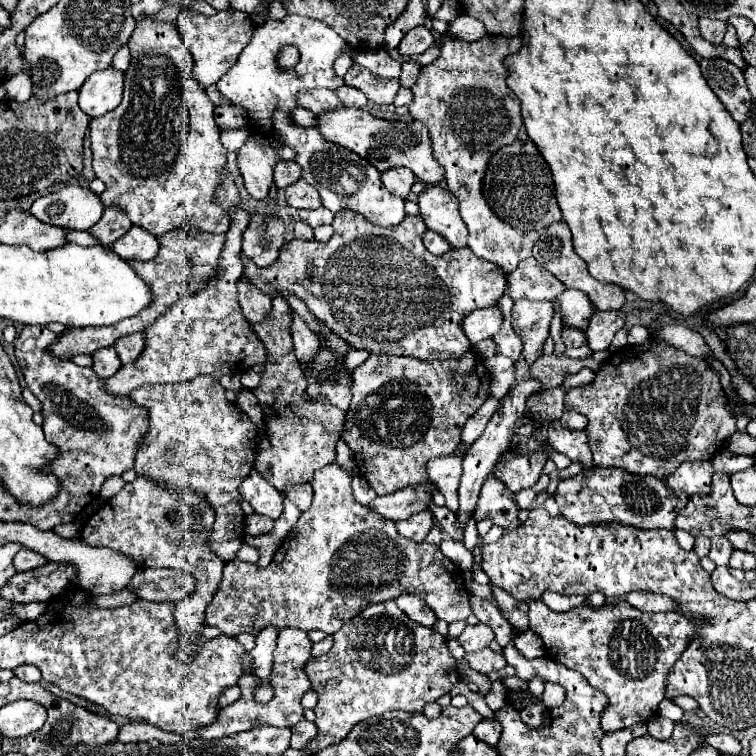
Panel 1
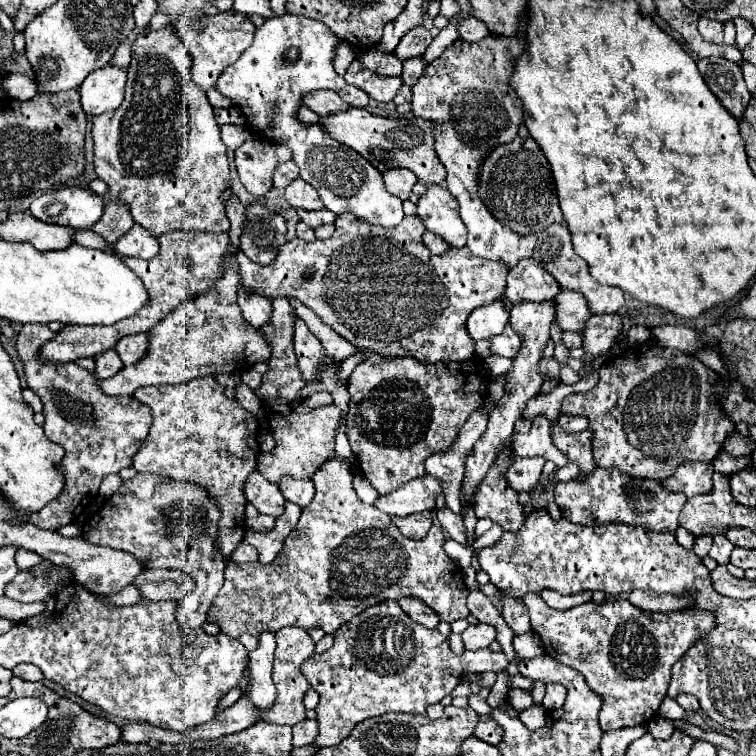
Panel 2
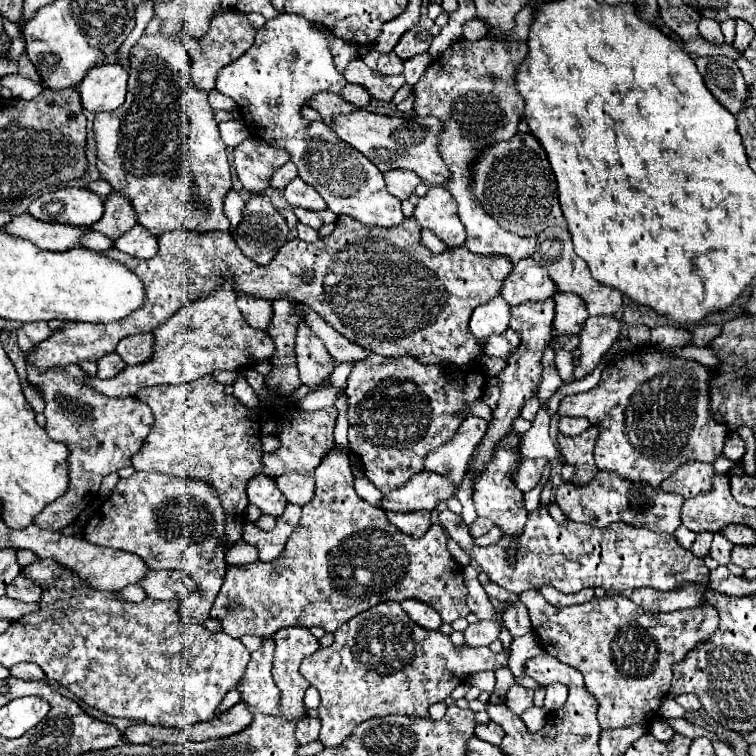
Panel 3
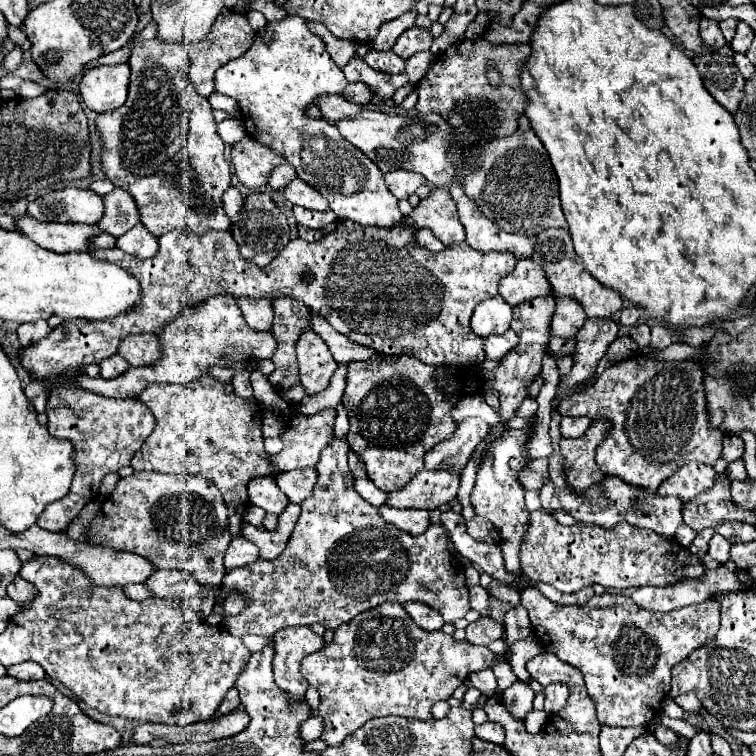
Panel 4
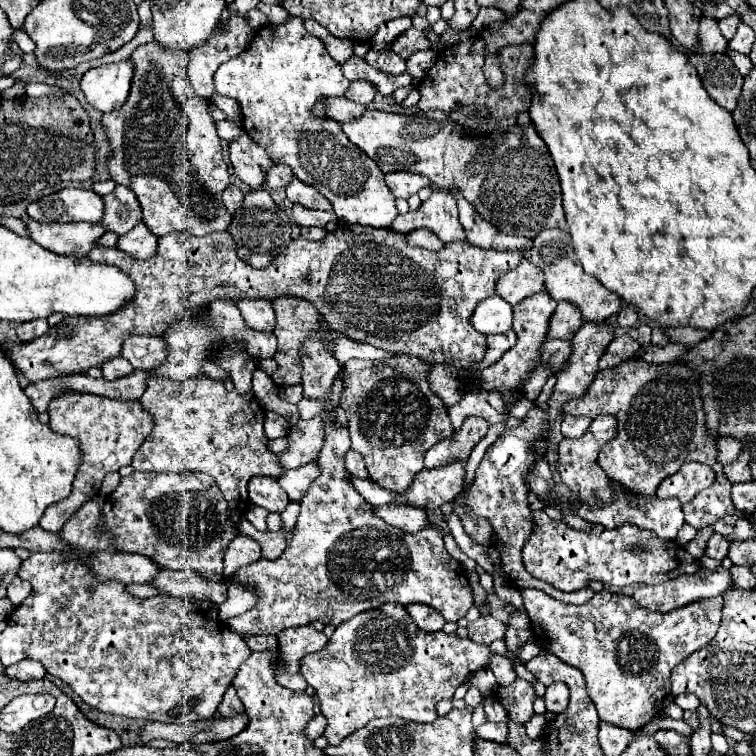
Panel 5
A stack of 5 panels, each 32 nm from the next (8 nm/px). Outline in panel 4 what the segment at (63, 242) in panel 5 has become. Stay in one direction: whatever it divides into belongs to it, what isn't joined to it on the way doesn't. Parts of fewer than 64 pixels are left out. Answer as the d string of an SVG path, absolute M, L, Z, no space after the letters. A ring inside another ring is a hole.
M30 216L18 218L24 236L30 236L38 246L64 254L64 252L90 252L90 240L102 230L96 224L56 224L38 222Z

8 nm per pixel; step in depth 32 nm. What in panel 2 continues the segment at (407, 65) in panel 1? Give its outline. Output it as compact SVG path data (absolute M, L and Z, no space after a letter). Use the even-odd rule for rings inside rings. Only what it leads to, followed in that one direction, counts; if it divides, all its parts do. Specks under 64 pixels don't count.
M422 56L412 58L412 60L406 60L406 62L404 62L404 72L402 72L402 80L404 80L404 84L414 86L416 80L422 76L426 64L428 64L428 62L426 62Z

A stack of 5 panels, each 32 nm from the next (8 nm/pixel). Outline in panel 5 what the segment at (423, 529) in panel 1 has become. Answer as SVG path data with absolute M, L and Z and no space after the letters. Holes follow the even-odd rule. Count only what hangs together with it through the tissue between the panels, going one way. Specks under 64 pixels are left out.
M382 504L382 506L372 506L374 516L380 520L394 524L406 532L418 532L420 528L426 526L426 510L408 506L408 504Z

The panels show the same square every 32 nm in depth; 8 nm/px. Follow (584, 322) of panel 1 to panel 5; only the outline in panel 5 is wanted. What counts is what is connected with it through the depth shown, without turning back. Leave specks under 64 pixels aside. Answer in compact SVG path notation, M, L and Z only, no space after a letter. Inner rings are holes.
M558 304L550 318L546 340L554 340L554 338L570 340L578 332L580 326L582 326L580 312L576 312L576 308L572 308L568 304Z

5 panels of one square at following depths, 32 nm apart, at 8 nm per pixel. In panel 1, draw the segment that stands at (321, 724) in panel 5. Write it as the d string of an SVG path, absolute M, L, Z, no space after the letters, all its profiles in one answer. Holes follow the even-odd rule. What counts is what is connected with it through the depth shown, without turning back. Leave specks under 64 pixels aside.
M302 720L300 724L292 726L292 744L290 744L290 748L304 748L308 742L312 742L316 732L318 732L316 724L308 722L308 720Z

